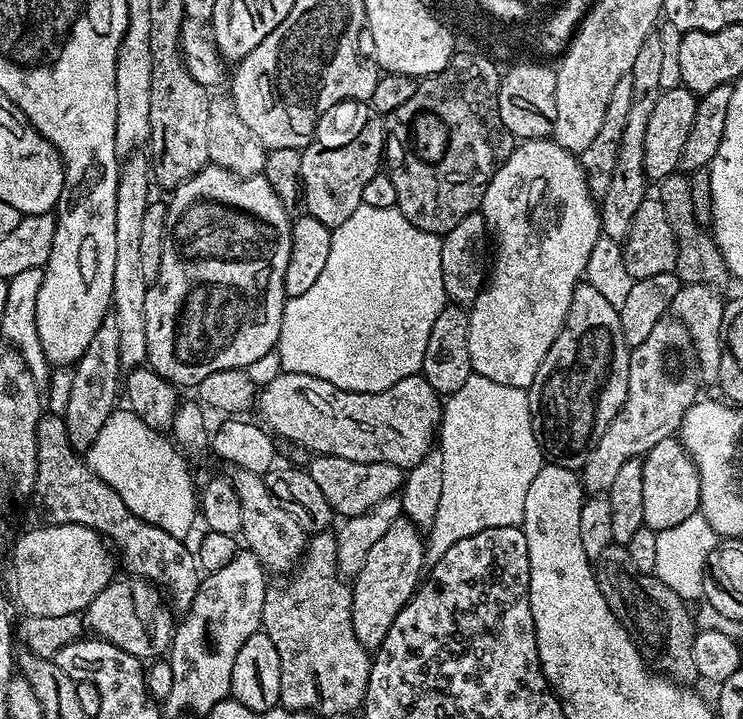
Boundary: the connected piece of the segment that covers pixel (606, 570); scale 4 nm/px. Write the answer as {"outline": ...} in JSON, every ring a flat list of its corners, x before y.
{"outline":[[613,542,606,546,606,550,602,550,602,554,595,559,594,571,610,610,628,632,629,638,636,644,636,649,645,661,656,660,654,668,657,673,685,686,691,685,691,680,697,679,694,666,694,638,698,629,685,600,674,594,670,586,663,584,659,576,638,570,638,566,630,562,630,554,623,544]]}

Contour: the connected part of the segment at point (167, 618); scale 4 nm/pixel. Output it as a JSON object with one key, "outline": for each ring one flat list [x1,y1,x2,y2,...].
{"outline":[[127,578,128,580,113,579,112,583,106,586,106,590,102,590,95,598,94,602,90,602,90,606,85,608,82,613,82,620,85,625,88,624,93,628,95,635,101,640,108,640,111,644,117,644,120,648,131,649,132,644,141,644,142,647,148,648,152,644,152,628,157,628,160,632,171,633,174,628,174,620,172,624,173,613,160,612,157,616,152,616,152,611,159,602,161,593,154,590,153,585,139,578]]}

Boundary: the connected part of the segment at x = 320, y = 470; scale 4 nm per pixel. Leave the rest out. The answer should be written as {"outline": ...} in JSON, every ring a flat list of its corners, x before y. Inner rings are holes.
{"outline":[[319,454,311,457,312,465,307,465,306,471,314,483,318,485,318,490,322,490,322,494,326,498,326,502,330,502,333,513,339,514,341,517,357,516,363,512,369,512,374,506,378,506,378,502,382,502,386,498,397,495,404,487,405,469,387,464,386,462,350,462,350,458,338,458,337,456,321,456]]}

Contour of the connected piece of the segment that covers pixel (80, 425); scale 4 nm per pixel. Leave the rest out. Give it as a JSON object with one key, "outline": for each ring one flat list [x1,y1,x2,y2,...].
{"outline":[[115,318,105,321,94,334,94,338,82,358,77,360,71,373,72,386,68,405,63,410,64,424,68,427,68,437,77,452,87,453,88,448,98,438,102,426,117,411,116,395,122,392,122,369,118,352,118,322]]}

